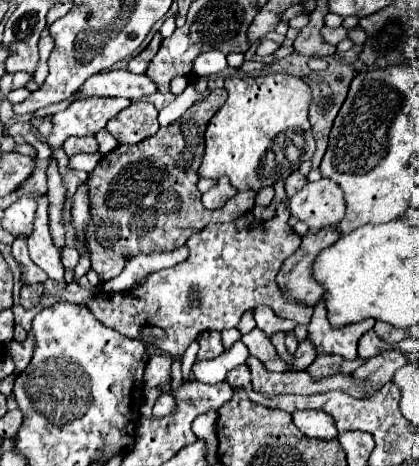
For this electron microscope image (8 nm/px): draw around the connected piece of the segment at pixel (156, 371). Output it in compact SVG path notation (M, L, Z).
M164 353L152 355L144 371L144 385L158 387L158 385L170 383L170 365L172 365L170 355L164 355Z

